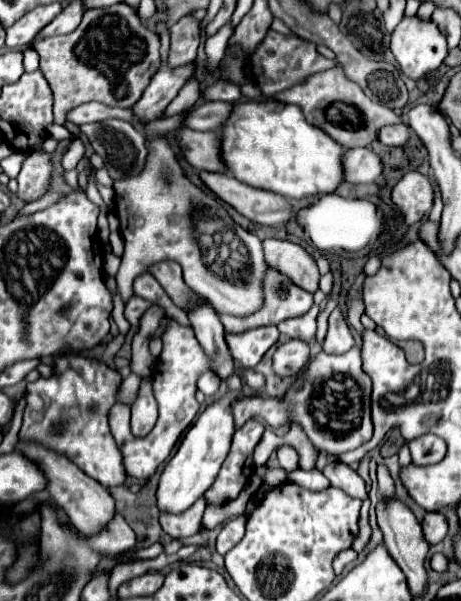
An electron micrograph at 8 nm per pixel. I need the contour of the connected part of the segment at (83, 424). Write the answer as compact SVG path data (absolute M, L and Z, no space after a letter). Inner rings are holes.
M69 351L55 357L55 375L49 379L37 379L27 385L23 425L19 431L21 443L37 443L45 449L65 455L83 473L99 481L103 487L123 485L125 467L121 465L121 451L109 431L107 415L115 405L115 393L121 383L121 375L115 369L99 361L77 357ZM63 423L63 429L55 433L55 425Z

